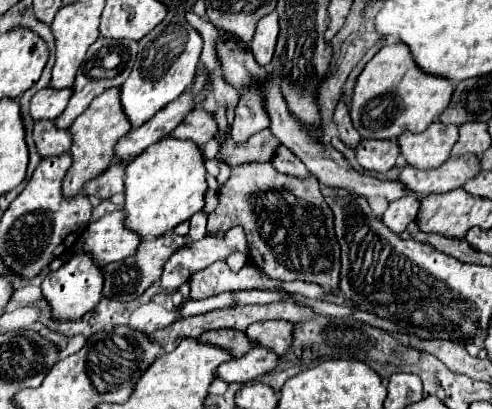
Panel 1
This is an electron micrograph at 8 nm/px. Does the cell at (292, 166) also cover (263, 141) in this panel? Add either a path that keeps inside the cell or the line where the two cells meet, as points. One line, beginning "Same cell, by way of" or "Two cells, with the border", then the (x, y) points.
Two cells, with the border (271, 163), (271, 161), (276, 157), (276, 154), (278, 153), (279, 147), (281, 145)

